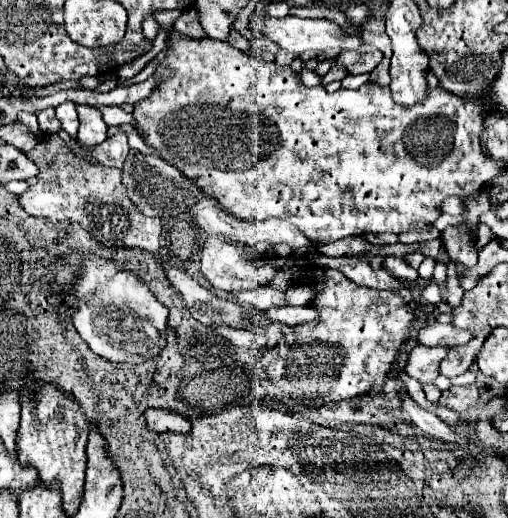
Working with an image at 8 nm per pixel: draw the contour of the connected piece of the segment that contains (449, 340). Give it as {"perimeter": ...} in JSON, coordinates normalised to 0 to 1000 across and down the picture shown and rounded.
{"perimeter":[[[846,625],[835,629],[823,649],[819,660],[839,664],[839,668],[898,668],[898,664],[913,664],[929,653],[929,645],[921,645],[921,637],[902,637],[890,625]]]}

